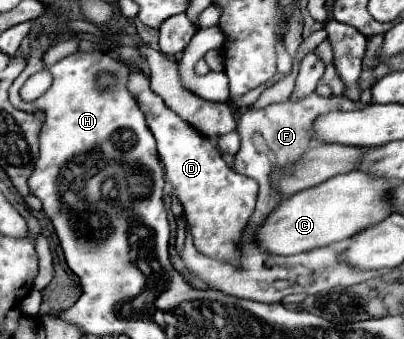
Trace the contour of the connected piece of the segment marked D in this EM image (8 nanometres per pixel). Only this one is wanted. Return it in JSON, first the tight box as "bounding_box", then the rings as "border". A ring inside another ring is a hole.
{"bounding_box":[128,69,258,263],"border":[[[132,69],[128,89],[138,99],[138,105],[146,115],[146,123],[156,137],[158,155],[166,169],[166,179],[176,187],[196,249],[208,257],[236,263],[240,255],[238,241],[244,225],[248,223],[248,217],[254,211],[258,183],[250,177],[234,173],[220,157],[220,151],[214,147],[216,143],[212,139],[200,135],[192,125],[184,123],[164,105],[158,95],[150,91],[150,79],[146,75]]]}

